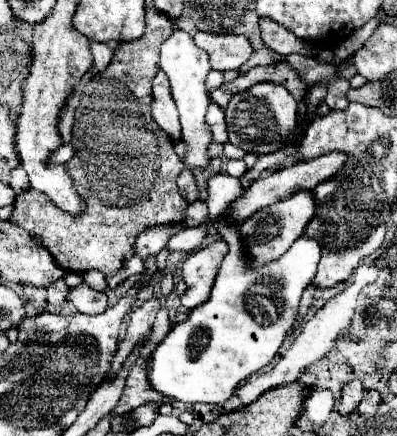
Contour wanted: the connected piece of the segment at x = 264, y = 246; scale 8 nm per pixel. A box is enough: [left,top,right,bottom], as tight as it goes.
[240,189,316,265]

